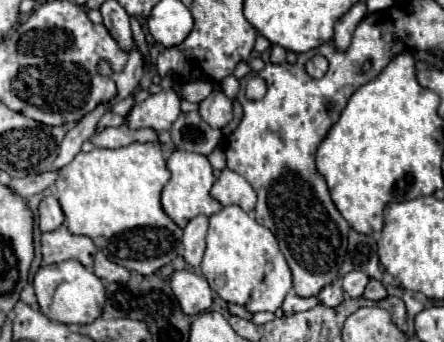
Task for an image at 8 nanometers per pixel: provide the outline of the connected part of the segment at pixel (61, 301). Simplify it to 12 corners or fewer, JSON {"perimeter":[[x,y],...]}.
{"perimeter":[[78,260],[34,274],[40,310],[56,322],[90,324],[104,284]]}

